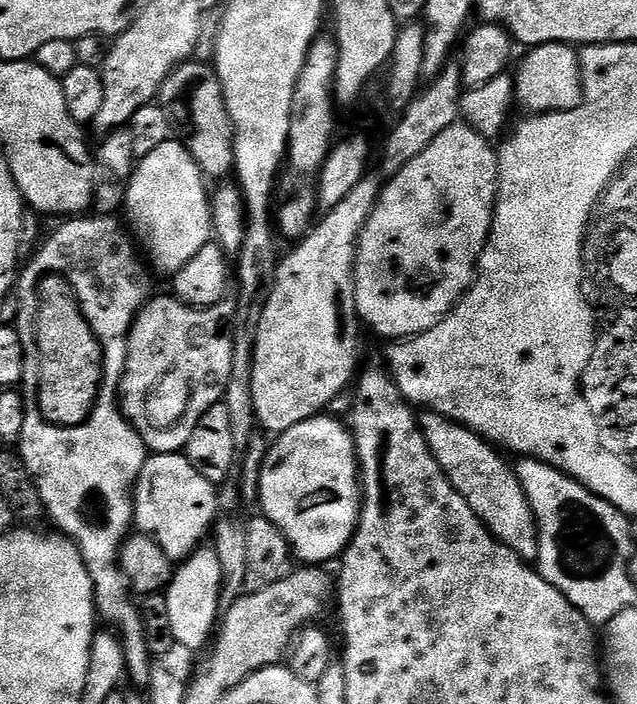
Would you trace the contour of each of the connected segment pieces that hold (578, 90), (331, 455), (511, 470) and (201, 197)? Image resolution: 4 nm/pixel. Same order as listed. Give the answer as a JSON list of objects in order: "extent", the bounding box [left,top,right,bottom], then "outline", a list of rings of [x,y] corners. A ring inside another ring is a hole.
[{"extent":[514,44,584,114],"outline":[[[539,44],[514,72],[515,99],[532,114],[574,110],[584,101],[584,75],[580,73],[580,54],[571,44]]]},{"extent":[259,414,362,566],"outline":[[[329,414],[312,416],[306,422],[290,430],[279,433],[269,447],[268,457],[264,459],[260,475],[259,507],[262,514],[290,542],[297,561],[308,566],[324,566],[327,560],[335,561],[348,547],[356,526],[360,522],[362,507],[362,489],[360,487],[360,462],[356,459],[356,439],[349,425],[335,420]]]},{"extent":[419,411,540,562],"outline":[[[425,411],[420,416],[419,422],[438,466],[442,466],[454,490],[458,490],[458,494],[466,498],[470,510],[474,510],[474,514],[478,514],[478,518],[492,535],[501,544],[514,550],[518,558],[529,562],[539,561],[540,528],[536,524],[530,502],[522,490],[522,482],[516,476],[515,467],[511,463],[508,465],[495,452],[497,449],[489,441],[465,424],[459,424],[430,411]]]},{"extent":[122,138,213,278],"outline":[[[176,138],[162,142],[158,150],[153,150],[146,154],[146,158],[139,160],[127,181],[122,205],[123,211],[128,211],[127,227],[138,241],[147,263],[155,271],[157,268],[165,278],[175,276],[182,266],[186,266],[186,262],[190,262],[190,258],[194,258],[194,254],[198,254],[198,250],[202,250],[202,246],[213,239],[210,188],[204,183],[206,177],[196,165],[196,159],[188,152],[188,147]]]}]

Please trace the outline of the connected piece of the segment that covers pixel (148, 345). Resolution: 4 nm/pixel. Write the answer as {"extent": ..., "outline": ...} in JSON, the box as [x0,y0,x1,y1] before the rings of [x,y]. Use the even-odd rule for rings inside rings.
{"extent":[120,295,238,454],"outline":[[[157,295],[149,300],[136,315],[135,320],[132,321],[132,328],[128,331],[128,357],[122,374],[122,382],[120,383],[120,411],[132,423],[132,428],[140,435],[142,442],[148,448],[149,453],[152,454],[157,452],[180,452],[187,449],[190,442],[190,434],[194,434],[194,426],[198,426],[202,414],[206,414],[206,410],[210,410],[210,406],[223,401],[224,392],[228,389],[228,383],[232,377],[232,363],[234,362],[234,338],[232,333],[238,320],[236,317],[236,305],[231,299],[225,298],[212,308],[190,308],[187,304],[176,299],[175,295],[167,295]]]}

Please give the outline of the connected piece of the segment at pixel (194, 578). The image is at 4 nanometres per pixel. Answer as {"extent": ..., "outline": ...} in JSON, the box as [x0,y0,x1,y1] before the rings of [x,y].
{"extent":[166,546,224,648],"outline":[[[201,546],[196,553],[189,556],[173,571],[172,580],[168,583],[166,597],[168,596],[168,628],[172,631],[172,636],[184,648],[204,648],[209,647],[214,633],[218,628],[218,621],[222,616],[220,606],[220,588],[224,585],[224,575],[222,566],[218,566],[218,554],[215,547]]]}

